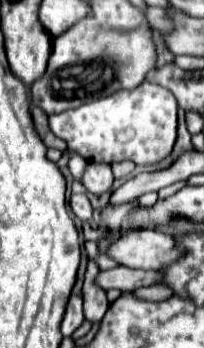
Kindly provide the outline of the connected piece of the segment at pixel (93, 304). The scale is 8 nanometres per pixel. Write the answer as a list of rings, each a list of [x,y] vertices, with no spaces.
[[[89,259],[87,271],[85,271],[85,283],[83,283],[83,301],[85,301],[85,319],[89,323],[99,323],[109,307],[109,301],[105,297],[105,291],[95,283],[95,277],[99,273],[99,265]]]

